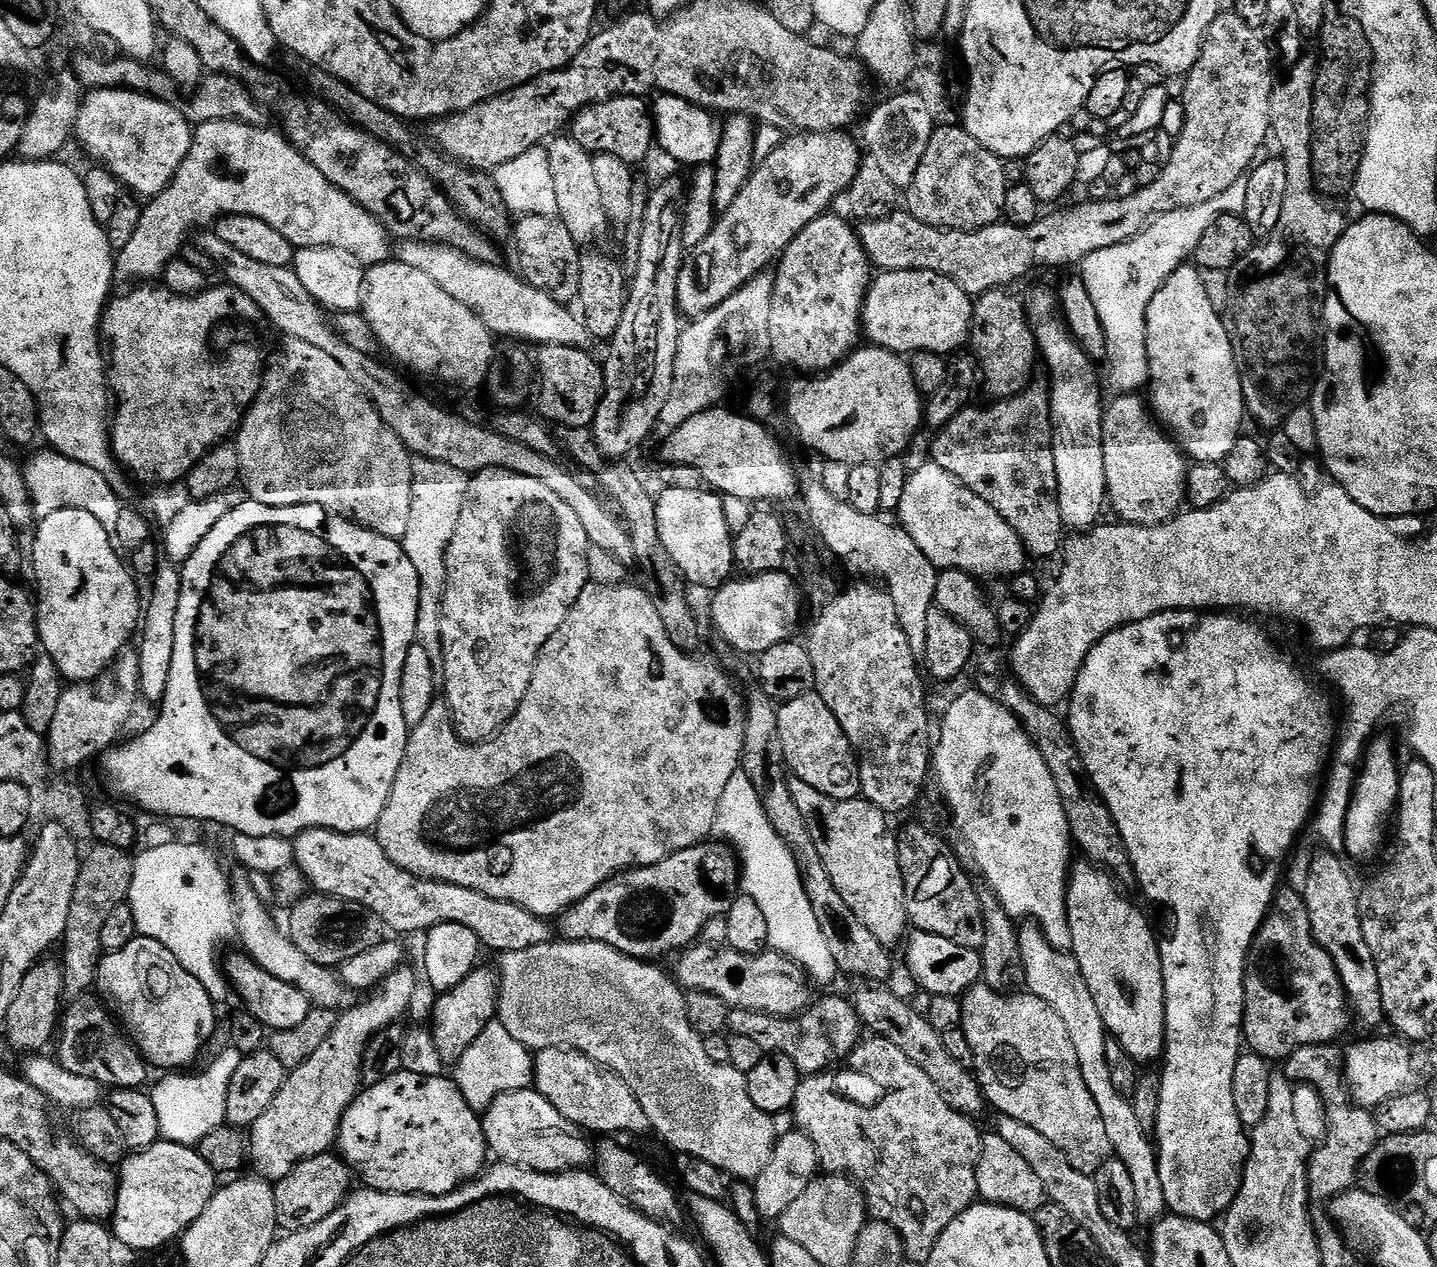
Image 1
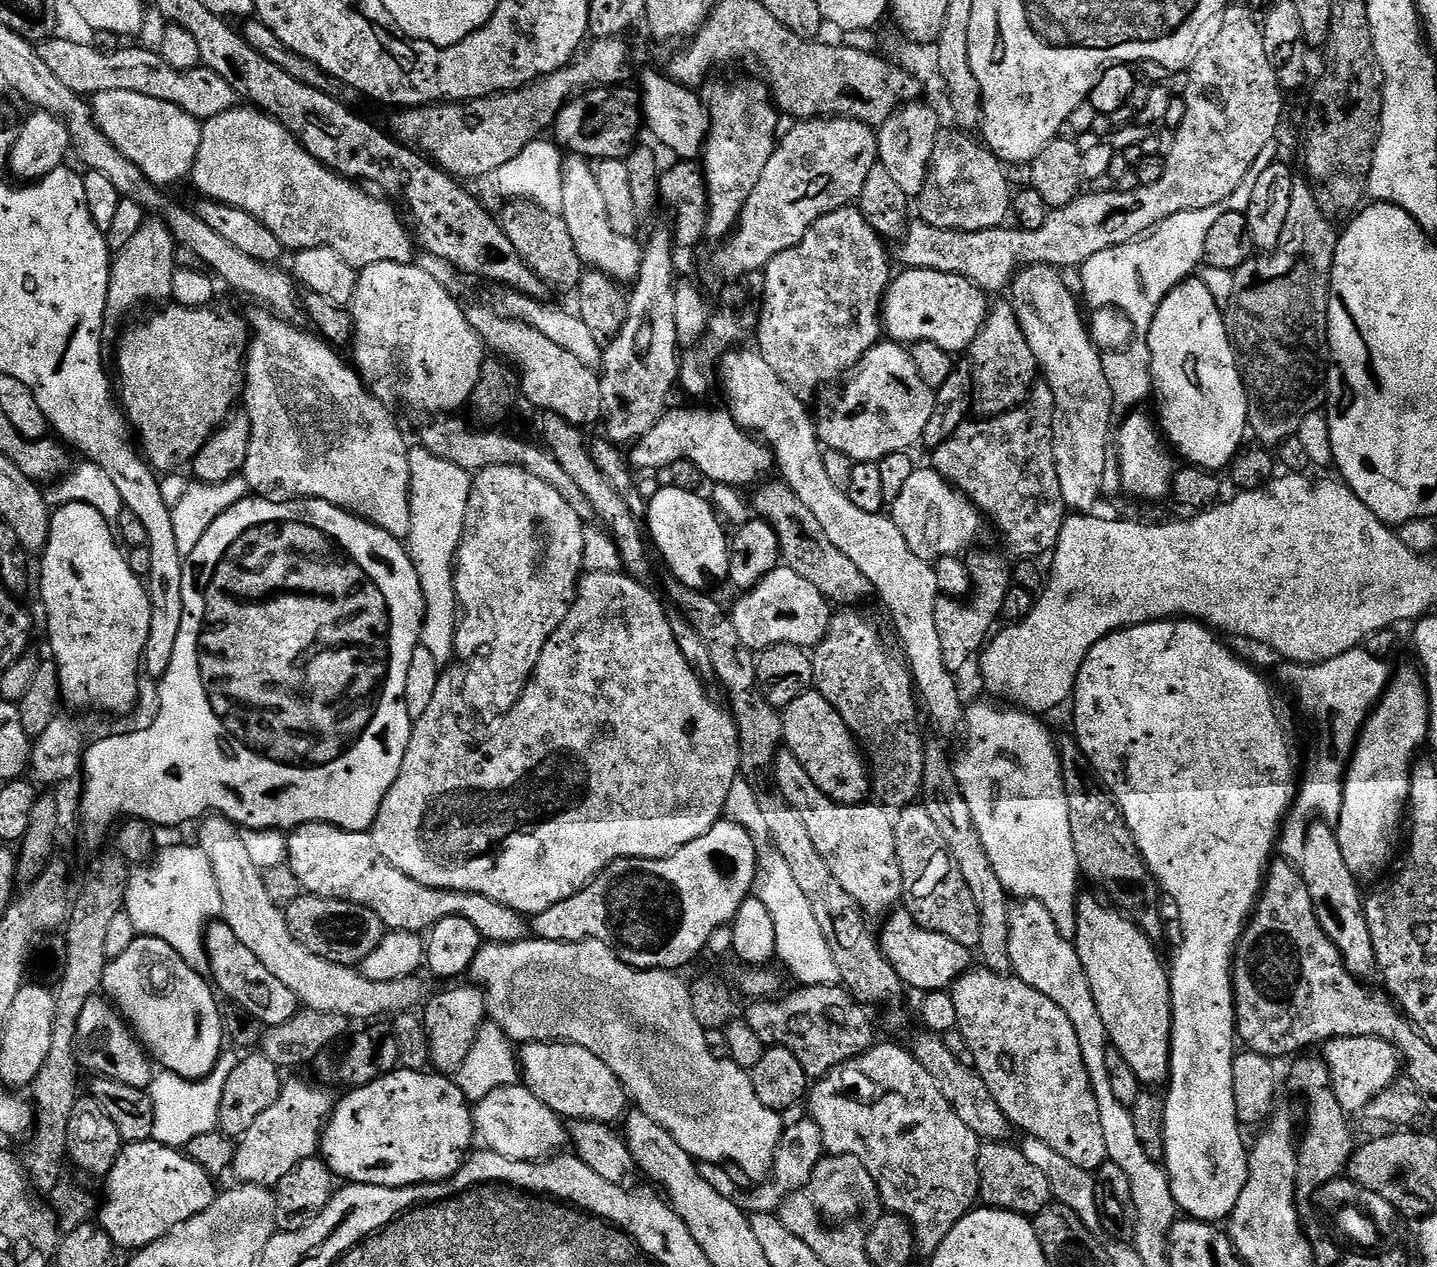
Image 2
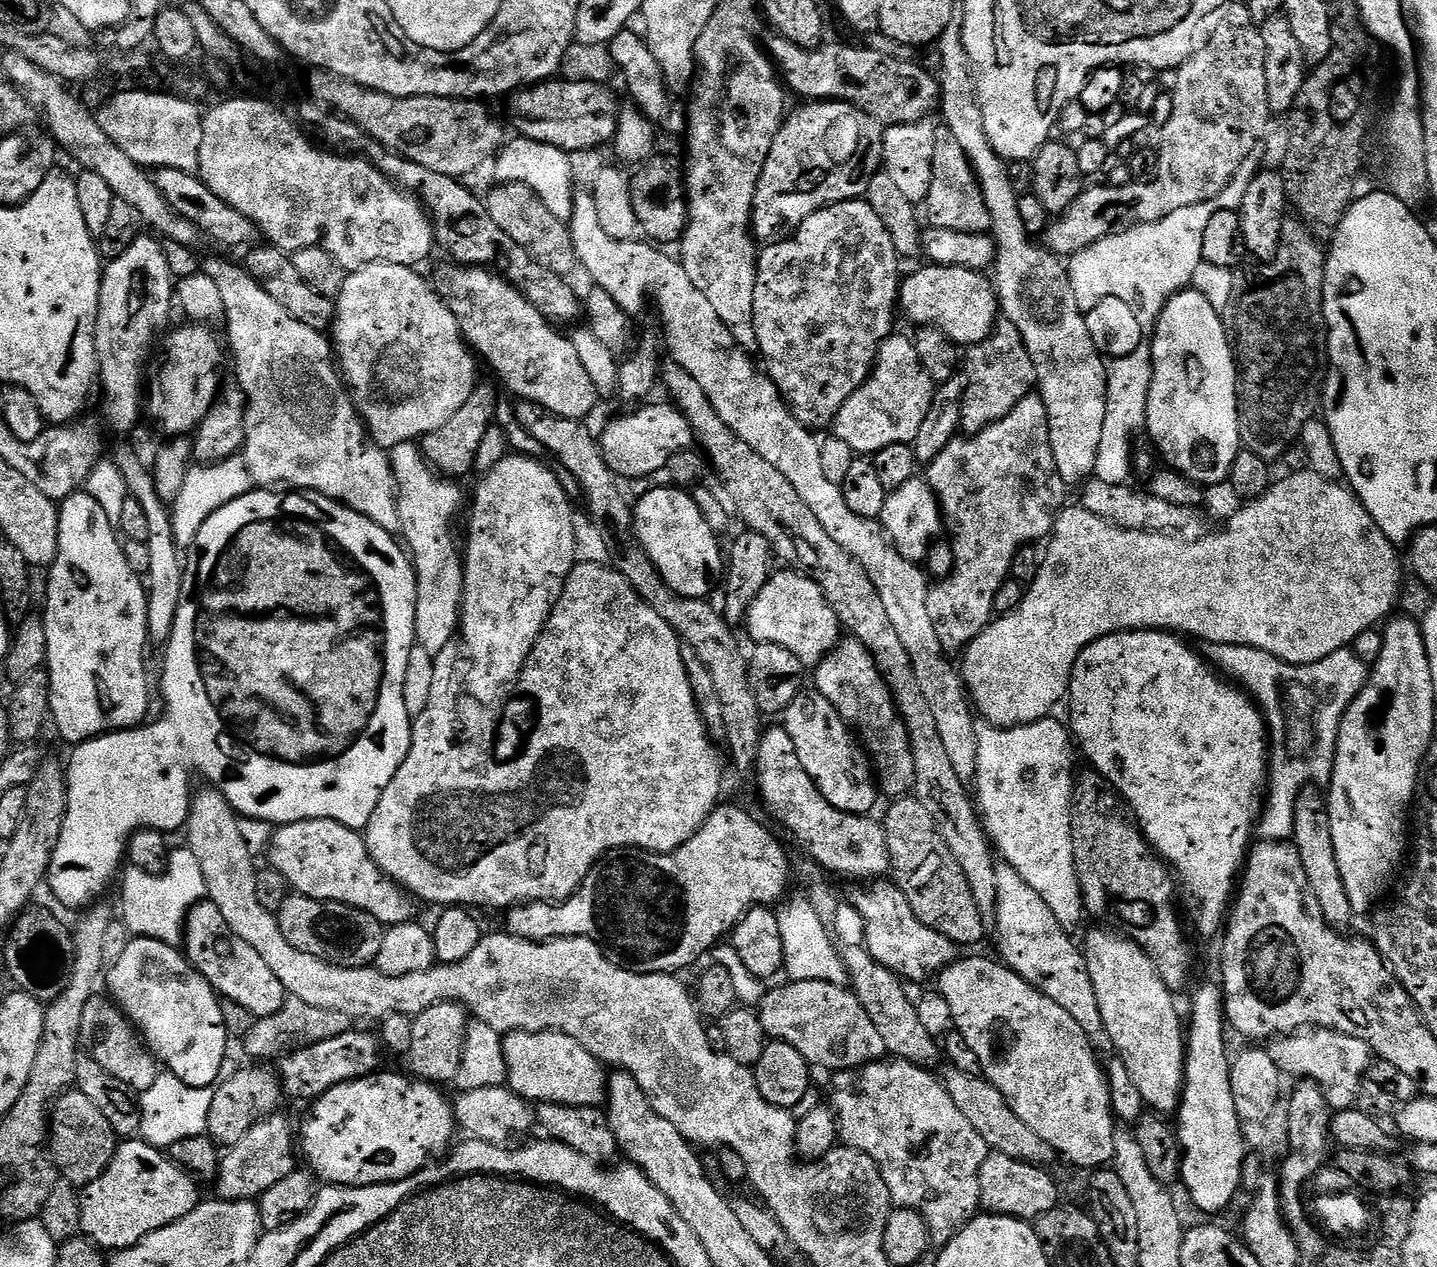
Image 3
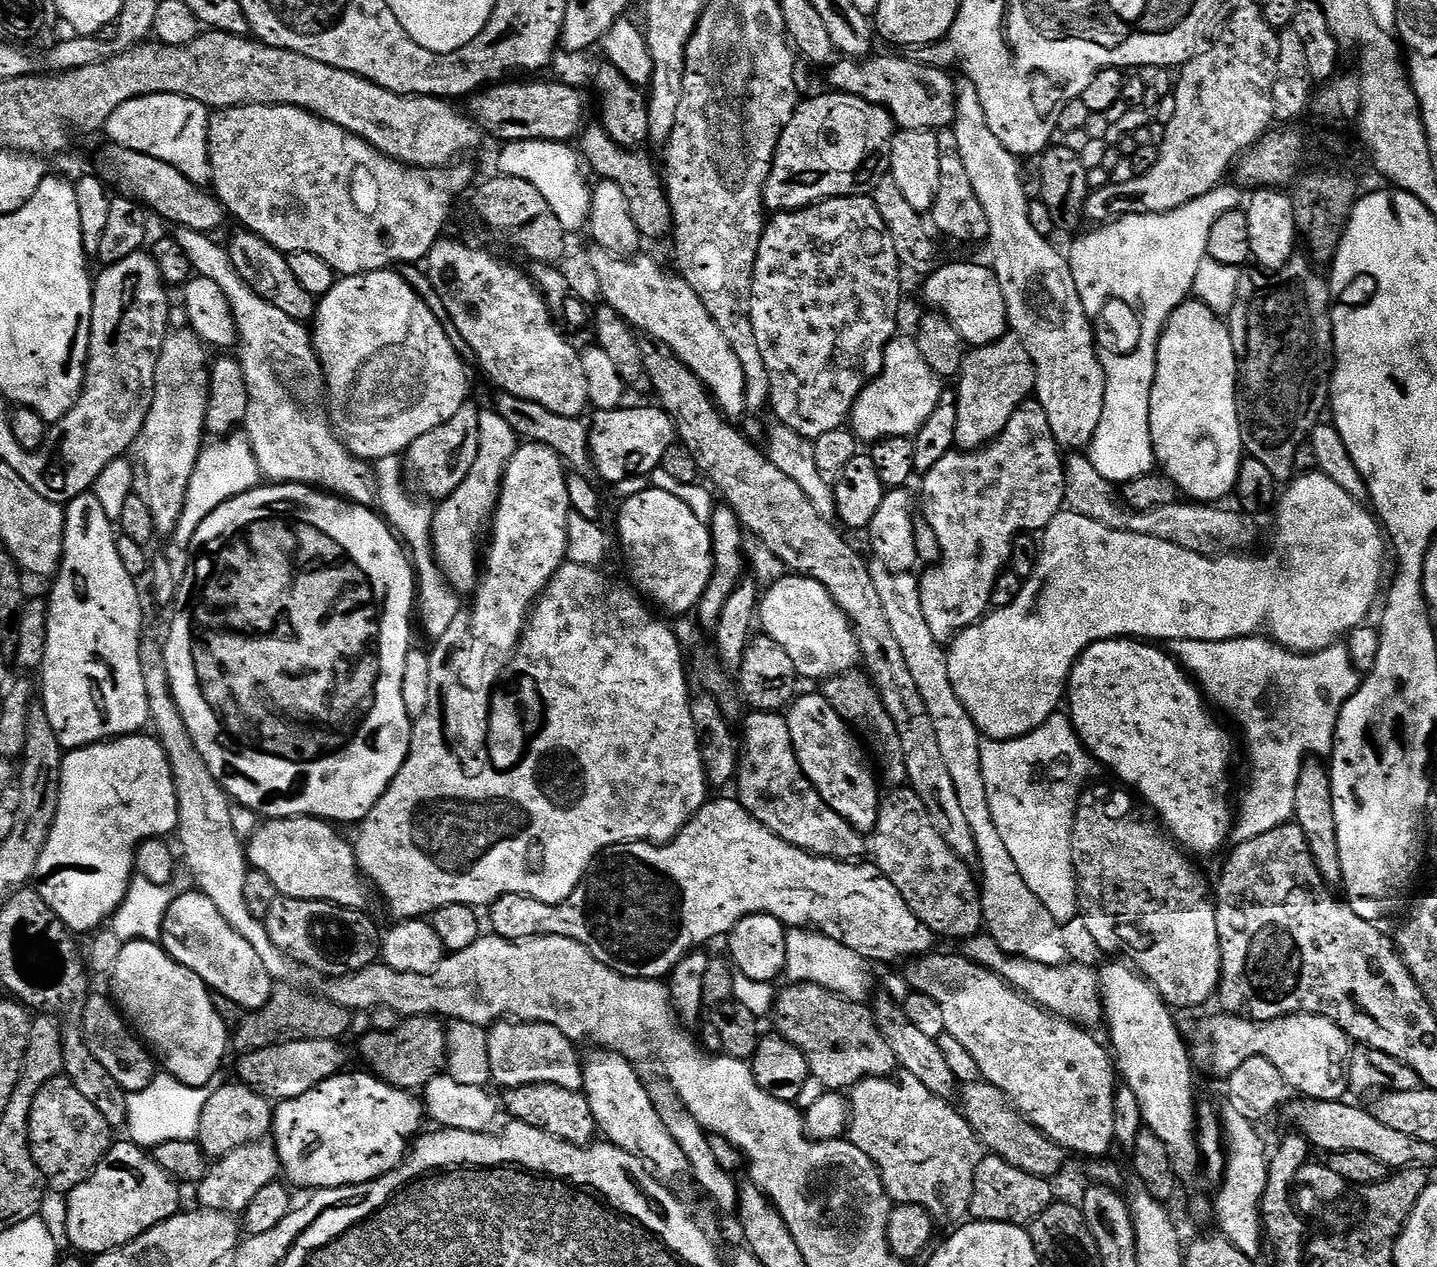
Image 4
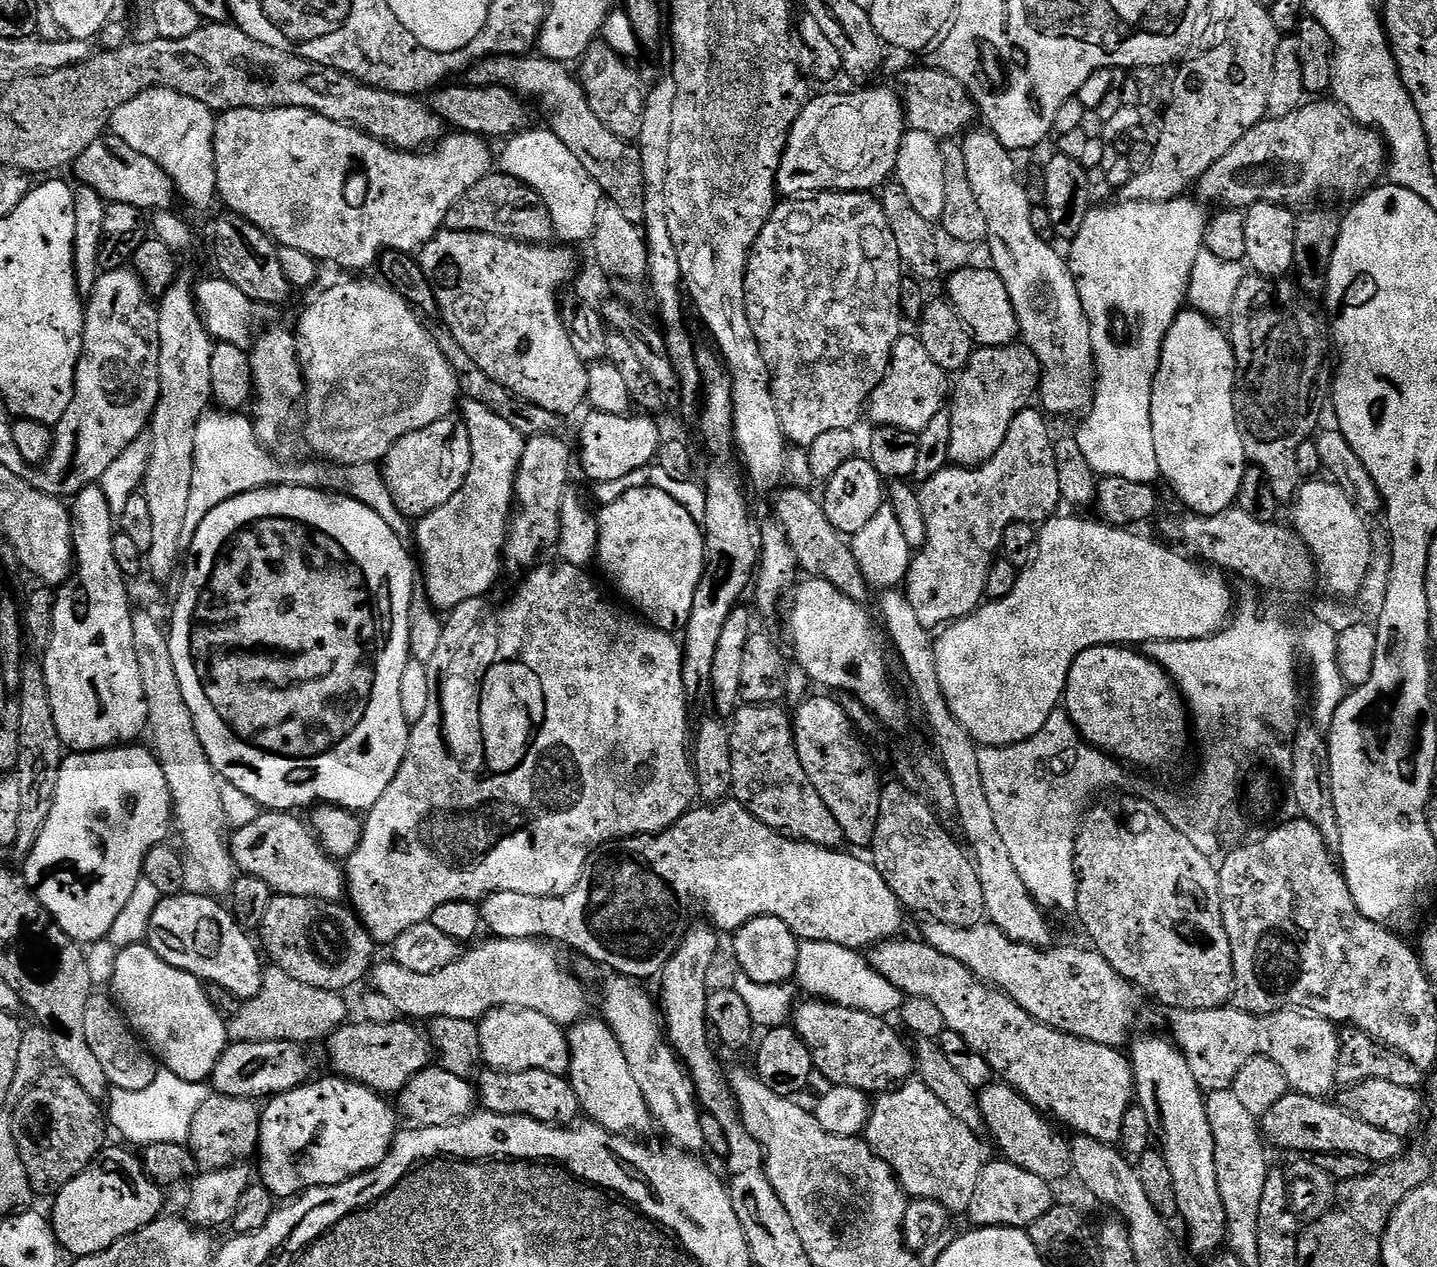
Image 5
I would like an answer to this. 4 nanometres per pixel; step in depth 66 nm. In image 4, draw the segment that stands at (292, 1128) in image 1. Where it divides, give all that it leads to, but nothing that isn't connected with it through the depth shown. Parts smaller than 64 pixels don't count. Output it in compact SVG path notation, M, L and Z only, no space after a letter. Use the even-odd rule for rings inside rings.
M265 1138L250 1142L246 1146L238 1146L238 1150L230 1150L230 1154L219 1157L209 1167L206 1178L202 1178L202 1182L195 1185L194 1192L200 1199L201 1209L242 1214L264 1187L277 1183L280 1175L280 1159L275 1143Z

